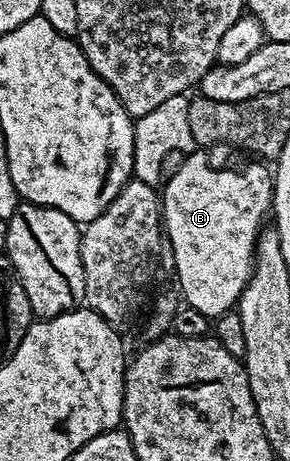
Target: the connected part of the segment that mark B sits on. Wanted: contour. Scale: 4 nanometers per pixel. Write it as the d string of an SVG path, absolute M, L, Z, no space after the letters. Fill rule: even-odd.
M190 152L185 155L186 158L178 166L178 171L174 175L165 179L164 185L160 190L160 197L162 200L162 225L164 227L165 237L168 239L168 250L174 253L174 270L178 273L178 286L182 289L182 294L186 297L186 302L198 314L203 314L209 320L217 320L222 314L227 314L229 310L235 309L238 304L238 298L242 295L250 273L254 267L254 245L258 243L258 231L263 229L264 222L262 217L269 215L272 210L272 203L274 201L274 179L272 177L271 167L263 164L258 160L250 160L243 170L217 170L214 166L209 166L206 163L206 158L202 152Z

